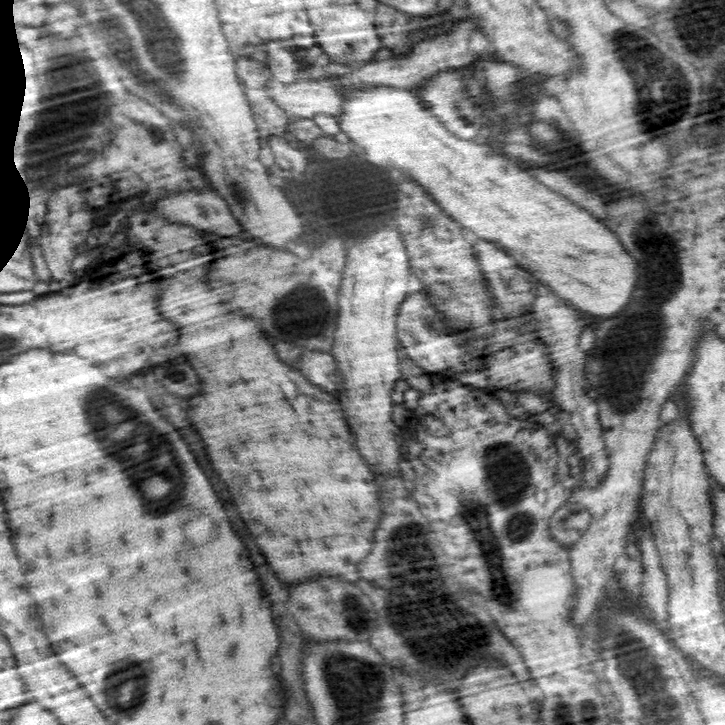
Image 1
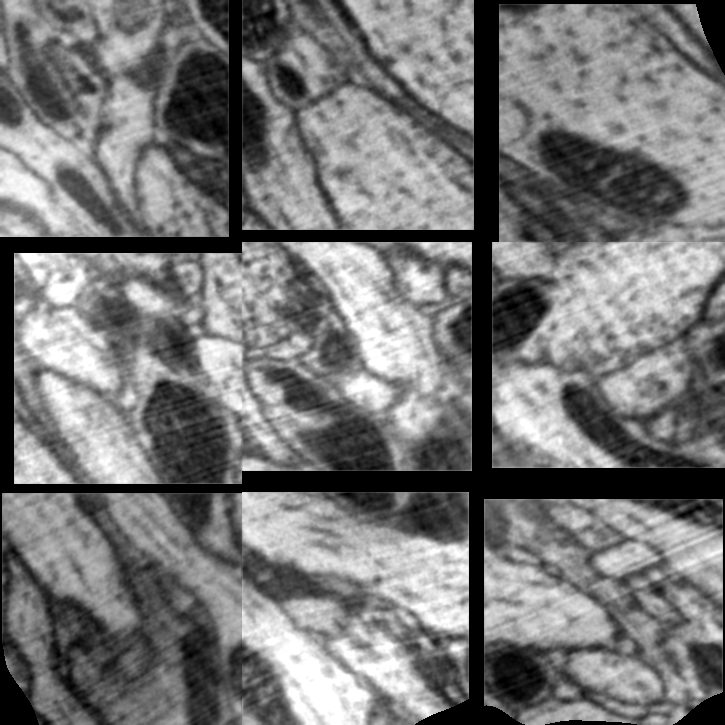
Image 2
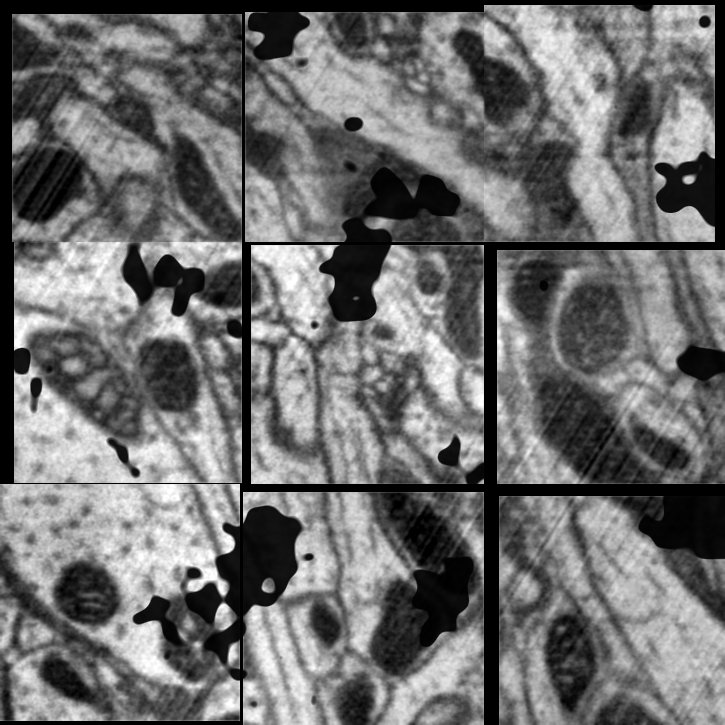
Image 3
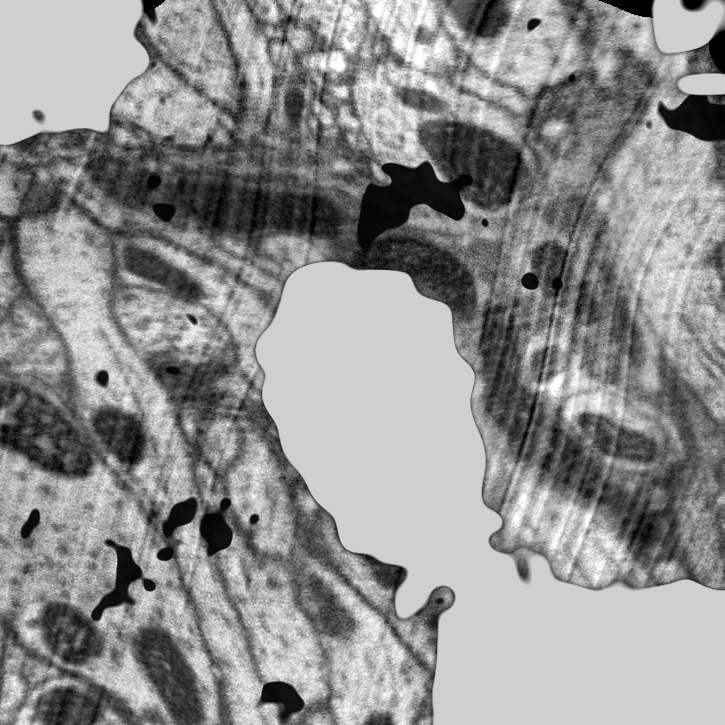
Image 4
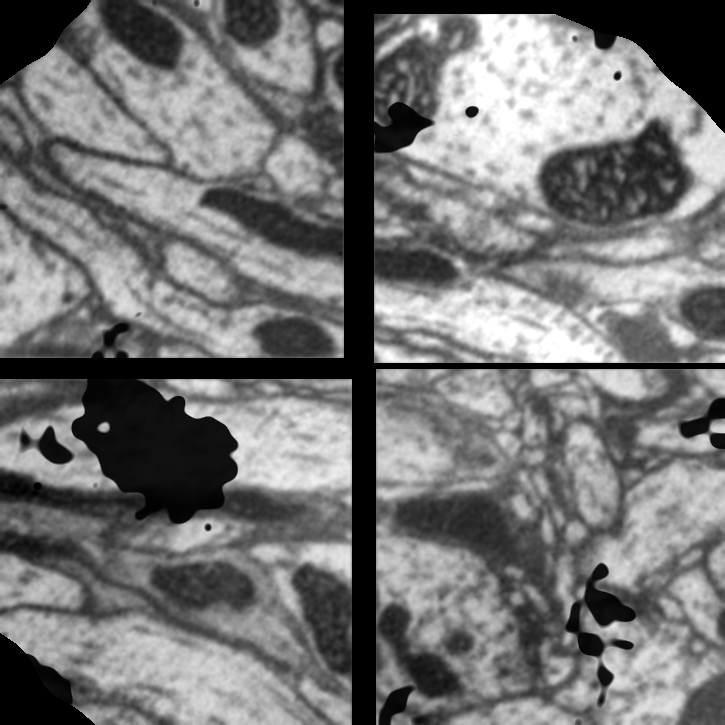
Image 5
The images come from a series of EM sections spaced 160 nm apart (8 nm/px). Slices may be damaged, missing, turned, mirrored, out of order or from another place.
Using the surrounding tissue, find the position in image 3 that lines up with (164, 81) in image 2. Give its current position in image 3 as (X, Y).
(441, 644)

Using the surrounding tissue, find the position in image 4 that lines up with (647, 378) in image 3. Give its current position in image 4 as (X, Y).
(609, 392)

